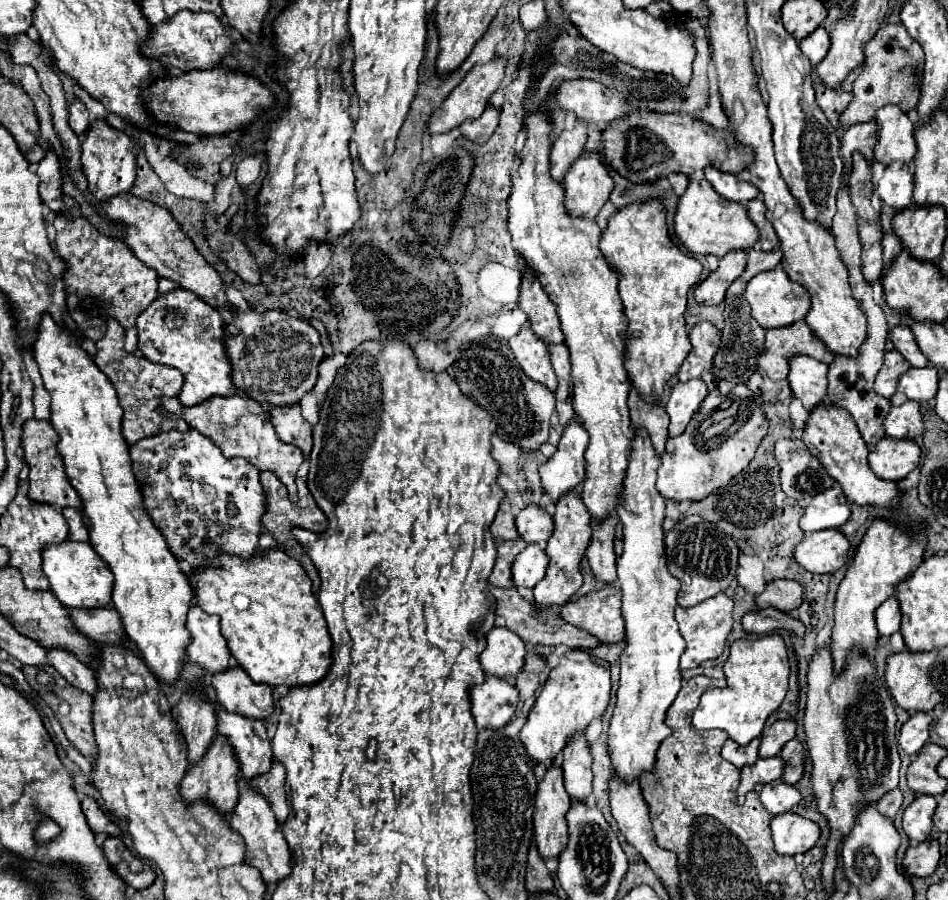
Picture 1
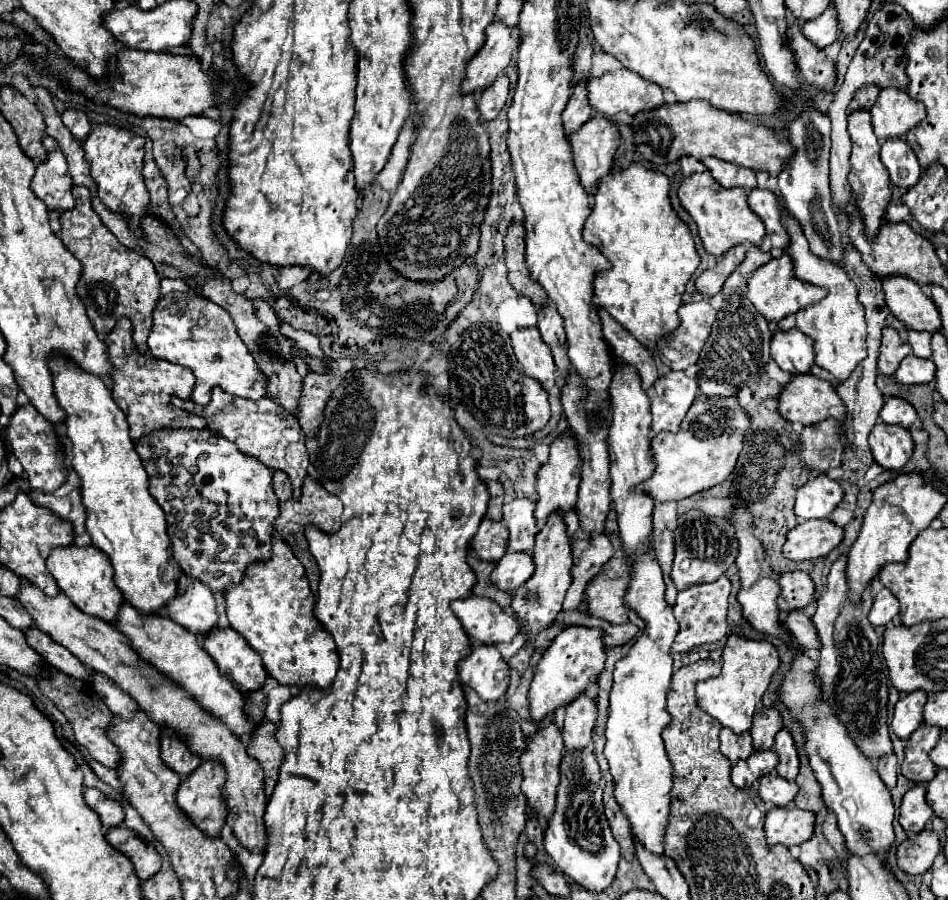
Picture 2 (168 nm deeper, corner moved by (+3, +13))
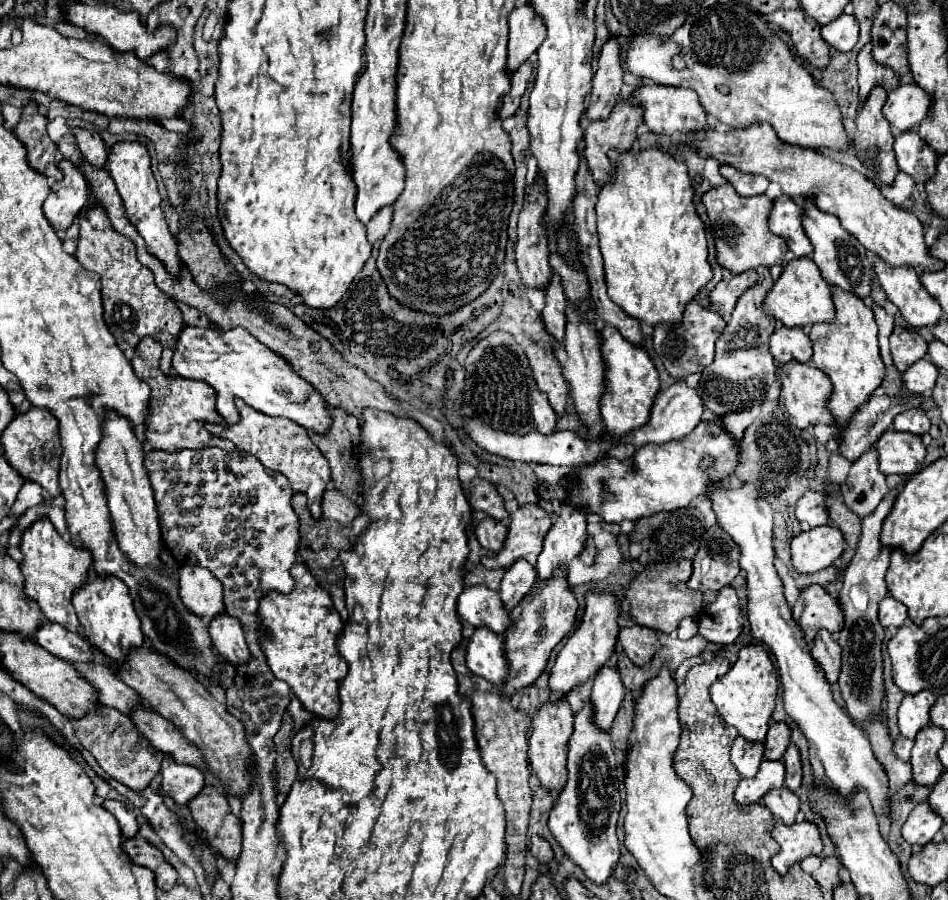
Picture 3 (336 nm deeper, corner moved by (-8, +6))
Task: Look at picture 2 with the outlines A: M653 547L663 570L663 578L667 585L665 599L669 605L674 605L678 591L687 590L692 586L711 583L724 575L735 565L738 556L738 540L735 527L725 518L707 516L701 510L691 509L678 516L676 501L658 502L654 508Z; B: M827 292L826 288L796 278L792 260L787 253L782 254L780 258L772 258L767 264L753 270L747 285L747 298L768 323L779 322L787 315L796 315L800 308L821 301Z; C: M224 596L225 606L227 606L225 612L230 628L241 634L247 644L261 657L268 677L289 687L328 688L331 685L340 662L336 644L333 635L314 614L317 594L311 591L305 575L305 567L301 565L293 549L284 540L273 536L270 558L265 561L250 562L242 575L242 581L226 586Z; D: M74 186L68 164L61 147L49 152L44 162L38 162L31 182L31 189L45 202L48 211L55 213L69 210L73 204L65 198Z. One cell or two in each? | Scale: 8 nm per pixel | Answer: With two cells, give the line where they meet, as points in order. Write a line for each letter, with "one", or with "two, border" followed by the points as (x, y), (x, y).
A: two, border (678, 516), (676, 526), (672, 532), (673, 558), (669, 575), (673, 585), (678, 590)
B: one
C: one
D: one

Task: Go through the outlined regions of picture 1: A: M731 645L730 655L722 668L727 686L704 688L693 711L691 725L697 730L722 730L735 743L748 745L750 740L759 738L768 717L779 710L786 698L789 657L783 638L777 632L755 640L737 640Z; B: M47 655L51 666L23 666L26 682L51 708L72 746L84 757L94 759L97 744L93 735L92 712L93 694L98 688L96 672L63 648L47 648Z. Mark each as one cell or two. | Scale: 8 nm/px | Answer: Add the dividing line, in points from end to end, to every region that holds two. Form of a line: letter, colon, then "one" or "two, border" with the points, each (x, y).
A: one
B: two, border (51, 667), (55, 668), (71, 684), (92, 696)

